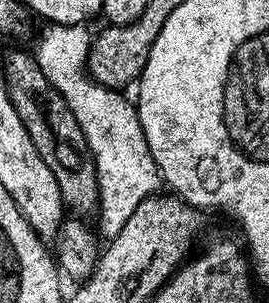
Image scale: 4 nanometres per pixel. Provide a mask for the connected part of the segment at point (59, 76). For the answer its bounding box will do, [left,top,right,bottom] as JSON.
[34,23,162,240]

